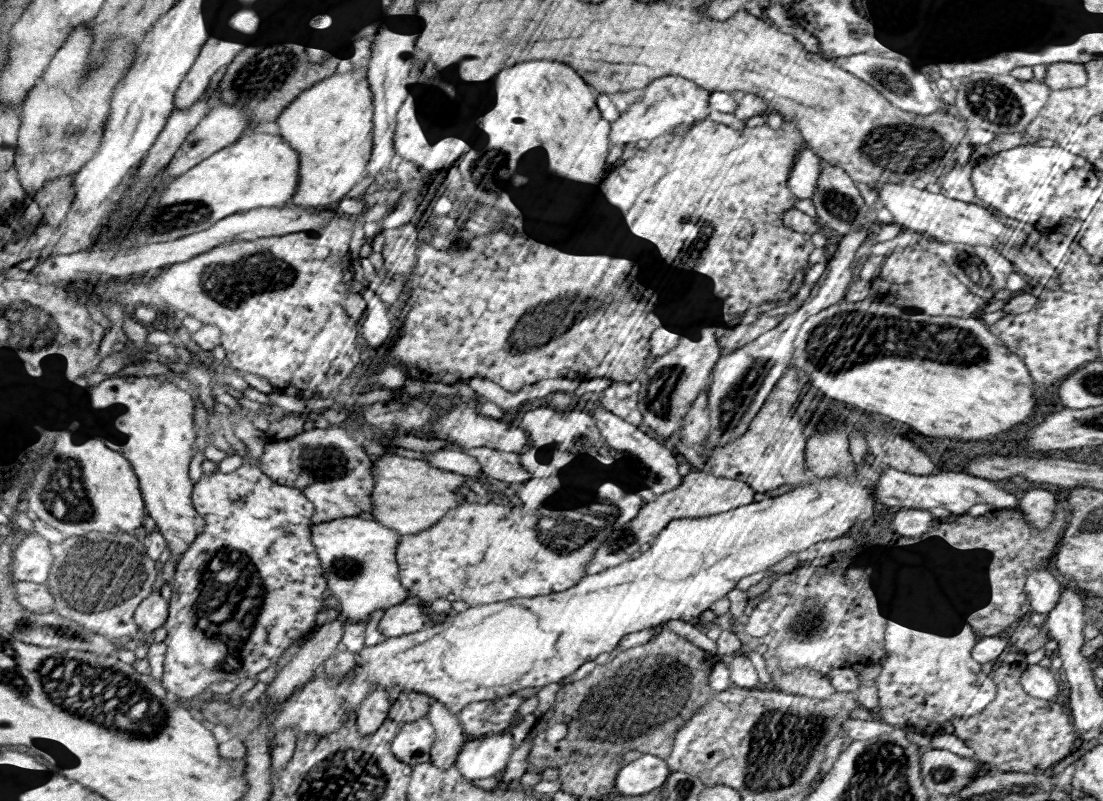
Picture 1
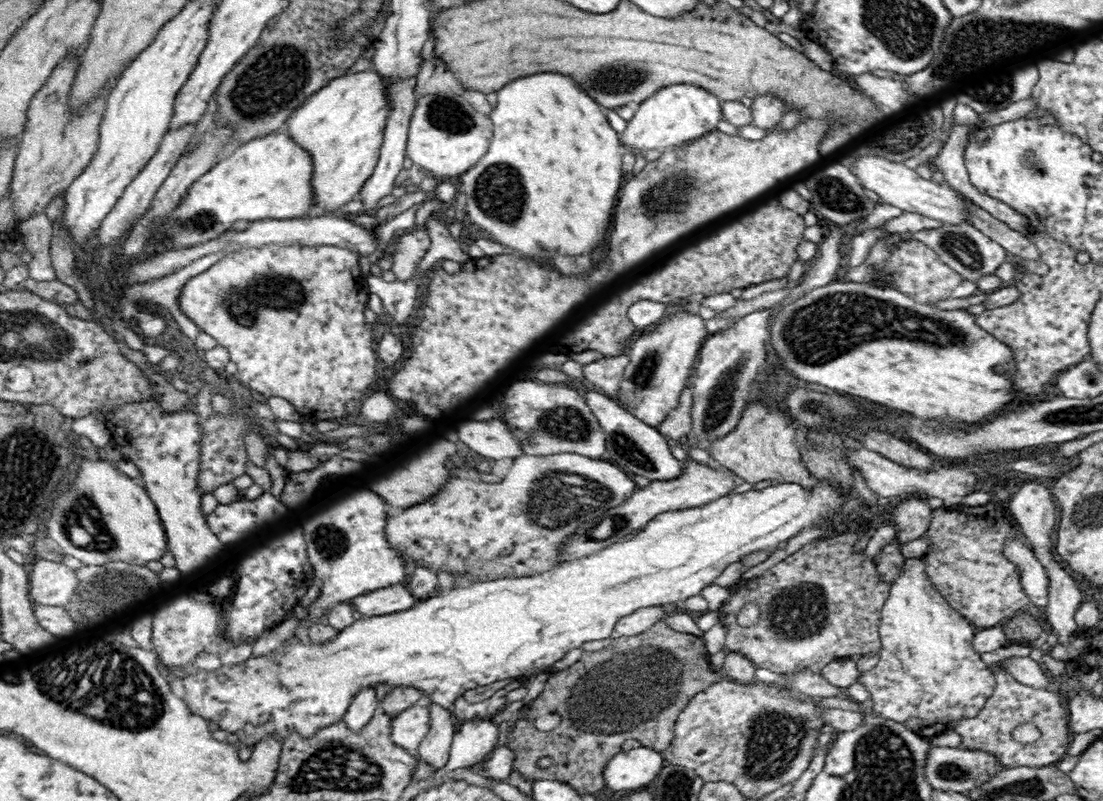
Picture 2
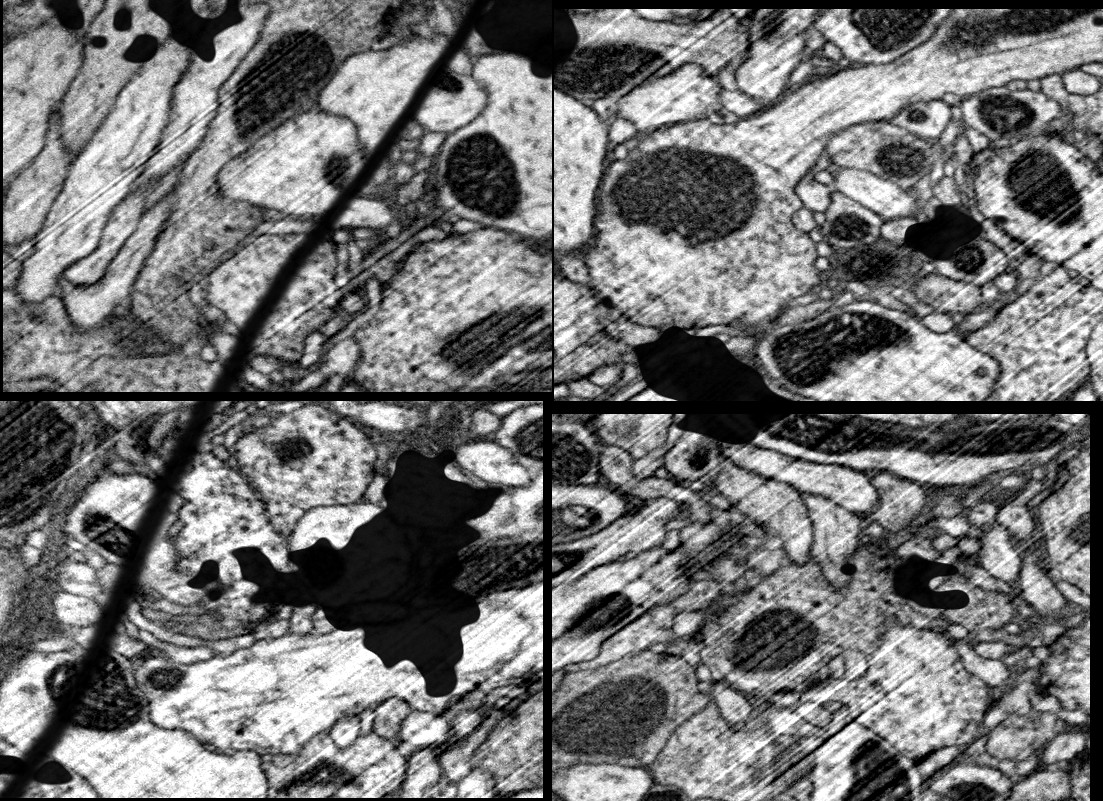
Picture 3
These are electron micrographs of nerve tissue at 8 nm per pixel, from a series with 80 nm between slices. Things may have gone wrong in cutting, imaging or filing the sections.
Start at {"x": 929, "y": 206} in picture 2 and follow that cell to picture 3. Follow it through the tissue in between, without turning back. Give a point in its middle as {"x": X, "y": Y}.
{"x": 886, "y": 199}

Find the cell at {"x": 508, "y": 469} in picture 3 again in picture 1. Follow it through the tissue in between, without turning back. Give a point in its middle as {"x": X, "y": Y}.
{"x": 505, "y": 466}

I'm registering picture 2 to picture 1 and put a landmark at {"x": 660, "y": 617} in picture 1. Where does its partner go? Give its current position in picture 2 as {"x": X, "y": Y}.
{"x": 652, "y": 604}

